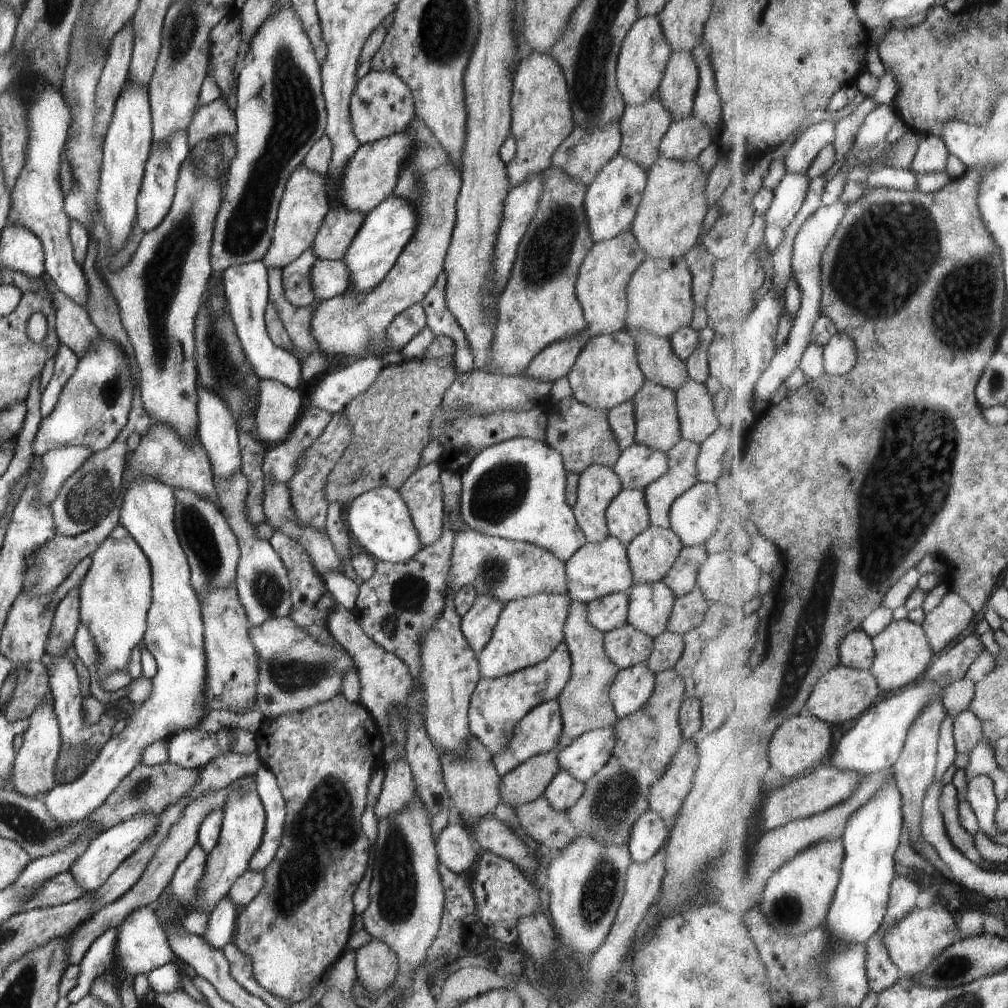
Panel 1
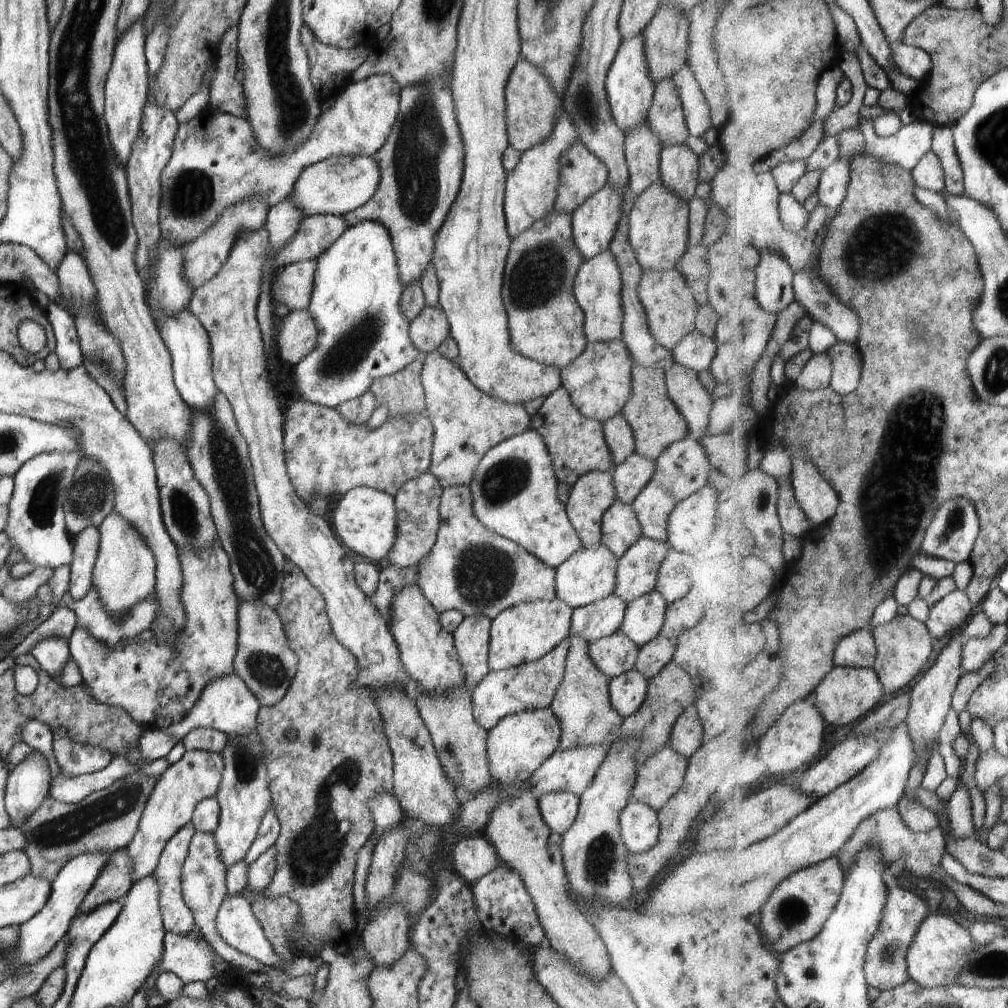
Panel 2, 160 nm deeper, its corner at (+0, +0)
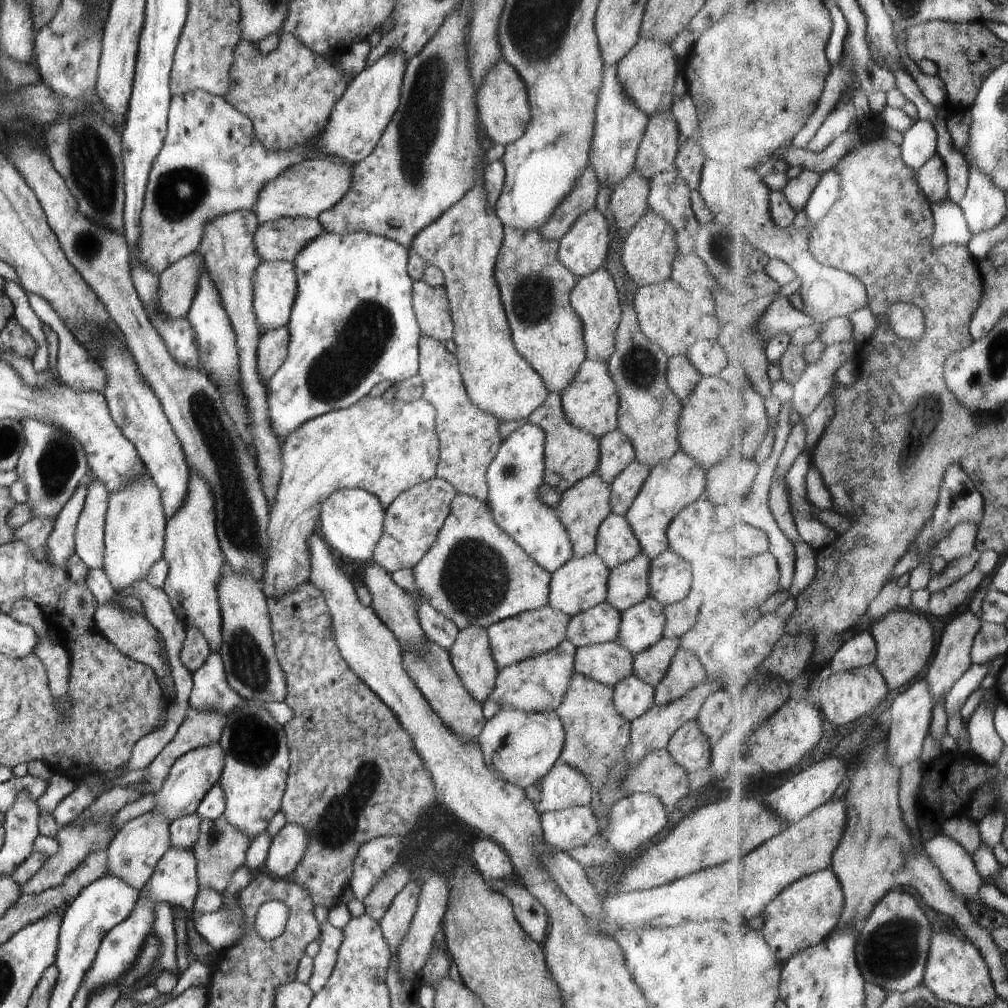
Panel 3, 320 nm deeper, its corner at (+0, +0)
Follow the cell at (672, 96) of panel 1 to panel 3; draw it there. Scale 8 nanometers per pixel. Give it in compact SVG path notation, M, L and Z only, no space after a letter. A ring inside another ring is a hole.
M670 109L666 113L658 113L650 117L635 158L635 168L645 179L650 181L653 176L675 168L676 155L680 146L678 136L680 132L671 117Z

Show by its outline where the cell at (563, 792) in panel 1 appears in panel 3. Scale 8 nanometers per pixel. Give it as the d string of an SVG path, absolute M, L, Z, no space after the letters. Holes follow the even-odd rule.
M570 807L540 815L543 839L557 851L590 844L599 826L590 807Z

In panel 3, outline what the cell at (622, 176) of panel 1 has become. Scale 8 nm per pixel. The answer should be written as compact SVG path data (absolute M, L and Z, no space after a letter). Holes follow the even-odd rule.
M597 209L579 216L559 240L558 260L577 278L603 266L609 248L609 226Z

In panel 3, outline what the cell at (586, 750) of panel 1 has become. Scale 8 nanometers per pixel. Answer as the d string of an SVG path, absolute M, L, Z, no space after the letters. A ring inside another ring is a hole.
M561 758L548 774L525 791L540 815L570 807L588 807L594 796L586 777Z

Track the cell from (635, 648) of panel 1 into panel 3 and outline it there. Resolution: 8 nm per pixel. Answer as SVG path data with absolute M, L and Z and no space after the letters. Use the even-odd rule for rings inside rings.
M618 640L601 645L583 646L575 652L574 668L576 673L613 688L623 678L633 674L633 656Z

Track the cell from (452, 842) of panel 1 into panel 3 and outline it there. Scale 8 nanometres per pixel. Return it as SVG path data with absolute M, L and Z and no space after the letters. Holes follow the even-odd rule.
M479 840L471 851L472 862L486 880L502 880L512 876L514 865L506 851L492 840Z

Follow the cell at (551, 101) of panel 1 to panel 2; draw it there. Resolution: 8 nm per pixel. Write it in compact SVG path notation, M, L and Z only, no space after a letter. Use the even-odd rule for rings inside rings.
M522 58L510 71L504 92L508 142L518 152L522 152L551 133L555 114L562 107L562 98L558 97L551 89L541 70L538 70L537 66L531 65Z

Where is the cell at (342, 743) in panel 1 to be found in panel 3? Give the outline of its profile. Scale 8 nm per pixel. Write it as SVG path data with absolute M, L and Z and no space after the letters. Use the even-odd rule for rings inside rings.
M312 582L302 583L279 599L268 599L267 607L275 653L285 678L284 700L295 714L294 719L283 726L291 763L280 811L286 815L287 823L302 825L311 840L293 872L293 881L309 890L314 906L324 904L329 910L349 886L359 847L376 837L410 832L416 820L437 799L436 790L395 714L354 674L341 655L324 593Z

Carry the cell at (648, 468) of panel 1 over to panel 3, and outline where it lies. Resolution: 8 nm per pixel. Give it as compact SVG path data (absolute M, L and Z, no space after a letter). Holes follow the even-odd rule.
M634 460L612 481L609 498L612 513L625 516L650 471L646 465Z

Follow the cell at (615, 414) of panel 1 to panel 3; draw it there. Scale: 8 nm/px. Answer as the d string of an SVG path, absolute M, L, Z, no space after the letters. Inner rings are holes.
M616 429L599 440L600 454L595 473L607 485L635 460L635 452L631 442Z

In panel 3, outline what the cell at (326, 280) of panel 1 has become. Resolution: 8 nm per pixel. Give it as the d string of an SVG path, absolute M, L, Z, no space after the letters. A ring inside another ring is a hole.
M262 261L256 268L253 274L253 309L255 321L259 329L263 328L265 332L278 330L287 326L290 320L291 310L293 309L294 299L296 296L298 279L295 277L295 268L288 261Z

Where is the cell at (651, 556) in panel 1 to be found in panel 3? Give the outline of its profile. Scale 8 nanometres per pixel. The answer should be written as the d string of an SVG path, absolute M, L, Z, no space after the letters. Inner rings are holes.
M643 552L610 571L605 602L618 612L625 611L649 596L651 559Z

